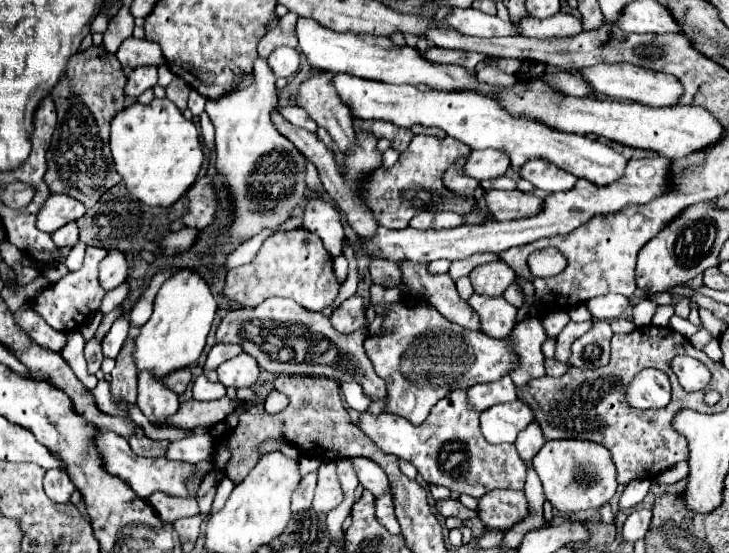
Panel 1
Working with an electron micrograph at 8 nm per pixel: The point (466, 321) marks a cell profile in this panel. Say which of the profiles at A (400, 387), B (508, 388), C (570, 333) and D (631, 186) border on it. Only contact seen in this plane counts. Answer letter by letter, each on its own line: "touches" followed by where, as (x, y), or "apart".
A: touches (442, 315)
B: apart
C: apart
D: touches (413, 262)

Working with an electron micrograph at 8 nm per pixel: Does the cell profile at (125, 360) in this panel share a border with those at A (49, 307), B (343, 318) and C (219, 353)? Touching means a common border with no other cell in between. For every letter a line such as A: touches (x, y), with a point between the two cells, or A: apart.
A: apart
B: apart
C: apart

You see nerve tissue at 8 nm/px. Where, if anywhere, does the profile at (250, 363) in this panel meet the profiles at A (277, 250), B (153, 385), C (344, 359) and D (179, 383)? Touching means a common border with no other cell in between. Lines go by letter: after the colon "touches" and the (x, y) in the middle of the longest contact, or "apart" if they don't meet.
A: apart
B: apart
C: touches (254, 358)
D: apart

